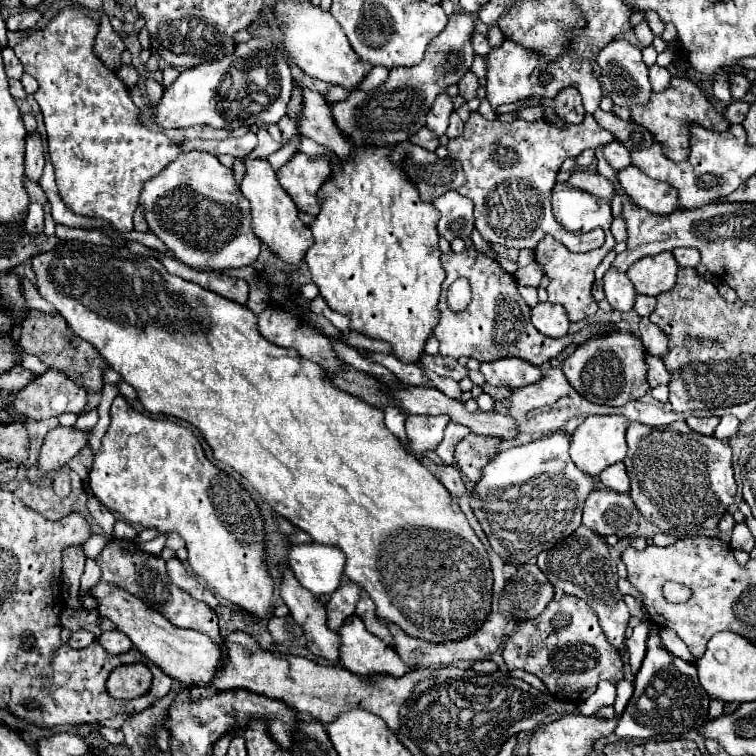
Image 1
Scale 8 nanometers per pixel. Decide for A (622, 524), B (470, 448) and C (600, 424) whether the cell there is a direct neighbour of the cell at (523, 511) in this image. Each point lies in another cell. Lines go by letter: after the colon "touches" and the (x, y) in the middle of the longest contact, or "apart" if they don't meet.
A: touches (584, 503)
B: touches (485, 466)
C: touches (576, 464)

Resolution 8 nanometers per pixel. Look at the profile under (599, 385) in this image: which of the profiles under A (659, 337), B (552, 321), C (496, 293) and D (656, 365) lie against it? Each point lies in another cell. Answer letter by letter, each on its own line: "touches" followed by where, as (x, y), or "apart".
A: touches (643, 345)
B: apart
C: touches (595, 334)
D: touches (647, 372)

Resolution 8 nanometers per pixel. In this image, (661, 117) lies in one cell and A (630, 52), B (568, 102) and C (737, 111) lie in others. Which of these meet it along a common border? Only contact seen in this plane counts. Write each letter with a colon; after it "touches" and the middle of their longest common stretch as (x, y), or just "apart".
A: touches (643, 105)
B: apart
C: touches (725, 119)

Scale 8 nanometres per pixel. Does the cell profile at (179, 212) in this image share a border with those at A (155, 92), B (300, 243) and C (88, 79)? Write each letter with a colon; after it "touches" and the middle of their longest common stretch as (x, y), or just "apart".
A: apart
B: touches (250, 213)
C: touches (156, 175)

